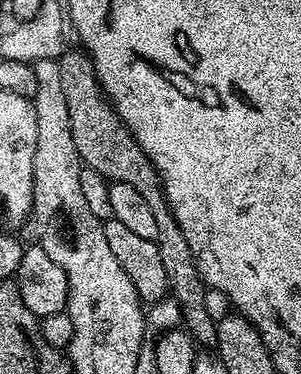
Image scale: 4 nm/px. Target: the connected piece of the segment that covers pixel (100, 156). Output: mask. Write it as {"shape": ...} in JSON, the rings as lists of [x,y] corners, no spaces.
{"shape":[[[68,49],[57,62],[61,69],[61,86],[65,93],[65,101],[69,104],[69,129],[73,129],[73,145],[77,145],[80,160],[97,173],[101,173],[104,179],[111,183],[133,185],[137,193],[141,193],[141,197],[149,201],[153,217],[157,217],[157,242],[161,253],[161,266],[165,269],[170,298],[177,301],[183,314],[182,326],[200,348],[214,348],[217,321],[209,317],[209,313],[205,313],[205,284],[199,277],[195,254],[193,249],[189,249],[189,241],[185,241],[181,225],[177,225],[163,197],[159,173],[154,163],[149,161],[149,157],[145,157],[130,129],[119,119],[112,100],[104,95],[90,55],[82,49]]]}

